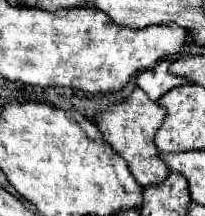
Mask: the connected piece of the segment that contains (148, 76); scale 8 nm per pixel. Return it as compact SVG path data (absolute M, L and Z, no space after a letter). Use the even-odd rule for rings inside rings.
M164 60L160 64L156 64L152 70L146 70L138 76L136 84L148 94L150 100L160 100L168 90L176 88L176 86L184 86L188 84L188 80L180 78L180 76L174 76L170 70L168 70L170 62Z

